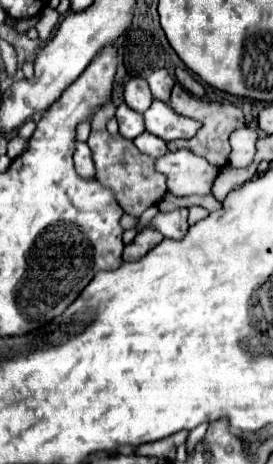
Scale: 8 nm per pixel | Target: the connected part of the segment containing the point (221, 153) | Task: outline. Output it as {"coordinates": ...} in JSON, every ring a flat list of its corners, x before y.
{"coordinates":[[174,85,172,89,172,97,170,97,170,107,188,119,200,121,202,127,198,129,196,137,192,139,180,139,180,141,172,141,168,143,168,151,178,151,178,149,188,149,194,155,202,155,204,159,208,159,210,165,214,165,216,169,222,169,228,165,228,155,230,155,230,143,228,137,234,129,238,129,240,125,244,125,244,115,242,109,230,103,214,103,214,101,202,101,200,97,194,97,190,93,186,93,180,85]]}

